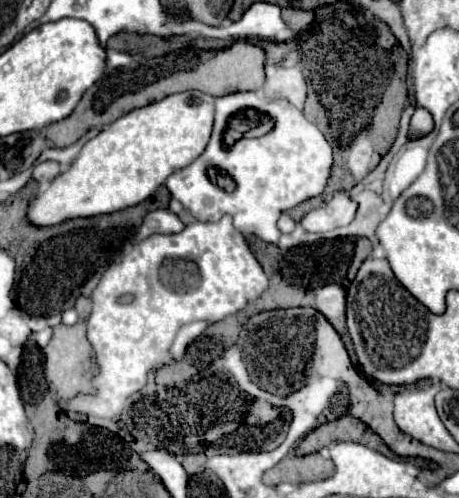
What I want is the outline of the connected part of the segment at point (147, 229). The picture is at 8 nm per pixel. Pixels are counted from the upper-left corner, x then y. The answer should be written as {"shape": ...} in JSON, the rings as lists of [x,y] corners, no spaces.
{"shape":[[[155,209],[155,211],[145,215],[137,237],[143,239],[143,237],[149,237],[153,233],[173,235],[173,233],[181,233],[183,229],[185,229],[185,223],[175,213],[171,213],[169,209]]]}

